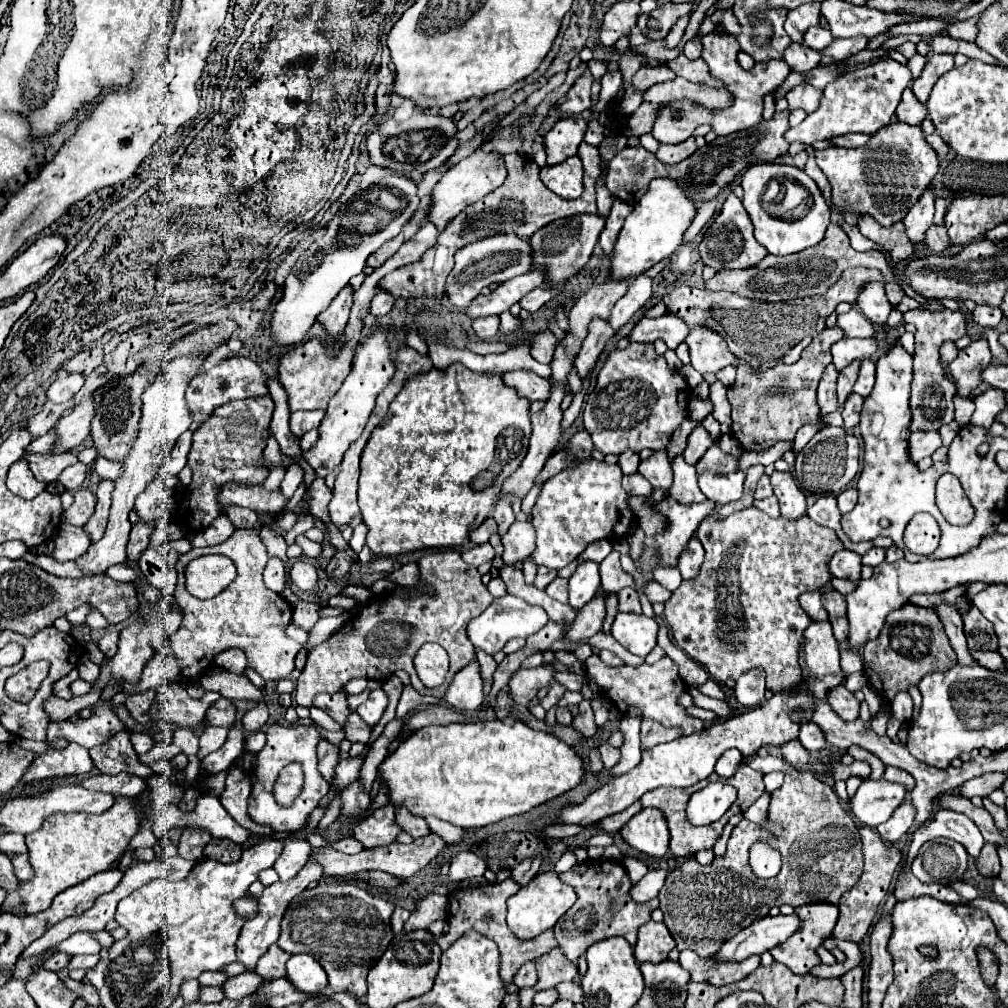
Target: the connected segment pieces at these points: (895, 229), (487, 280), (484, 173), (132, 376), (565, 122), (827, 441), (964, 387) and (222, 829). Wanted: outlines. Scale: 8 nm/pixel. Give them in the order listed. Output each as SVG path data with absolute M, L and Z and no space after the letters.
M864 215L864 217L858 217L858 229L864 237L884 247L884 251L890 255L890 261L888 261L890 269L894 269L900 261L912 257L914 253L914 243L906 237L906 227L902 225L902 221L892 227L882 227L872 217Z
M500 233L494 237L486 237L482 241L470 243L466 247L458 249L458 253L456 253L456 265L446 279L448 299L454 307L466 309L470 305L470 301L480 295L482 287L502 283L516 275L528 273L530 267L532 267L532 257L530 257L528 239L520 239L514 233Z
M476 149L470 157L462 159L456 167L448 169L442 179L438 181L438 185L432 191L432 199L430 199L430 211L426 221L430 221L432 225L436 225L438 231L442 231L450 219L454 219L464 207L476 203L478 199L482 199L484 195L488 195L490 191L494 191L498 185L502 185L506 179L506 169L502 159L490 155L490 153L480 153L480 149Z
M134 371L128 375L114 377L108 381L104 387L100 387L94 395L96 403L96 415L92 421L92 439L94 439L94 449L98 455L122 463L122 457L130 453L130 445L134 437L138 437L138 419L142 413L142 393L150 385L150 377L146 373Z
M566 117L560 119L546 135L544 145L548 153L548 165L556 165L566 161L568 157L576 155L578 145L584 139L584 133L588 129L588 121L584 117Z
M842 427L822 429L796 455L796 481L808 493L838 495L840 491L844 491L848 487L848 483L858 473L858 467L860 467L858 455L860 455L860 443L854 435L846 433Z
M986 339L974 341L966 349L960 349L958 357L948 365L956 381L956 395L962 399L970 399L972 391L982 383L982 369L986 369L990 363L992 355Z
M214 795L198 797L194 811L190 811L186 819L188 819L188 825L208 831L214 839L230 839L242 845L250 835L248 829L240 827L232 819L232 815L222 807L220 799Z

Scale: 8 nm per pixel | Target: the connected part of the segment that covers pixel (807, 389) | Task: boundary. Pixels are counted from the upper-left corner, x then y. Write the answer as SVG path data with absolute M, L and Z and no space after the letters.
M838 327L820 331L792 365L778 363L762 371L750 367L746 361L738 363L736 381L728 387L728 401L732 405L732 437L736 437L746 451L766 451L778 441L794 441L802 425L816 425L820 421L816 387L826 365L832 361L830 347L842 337L844 333Z

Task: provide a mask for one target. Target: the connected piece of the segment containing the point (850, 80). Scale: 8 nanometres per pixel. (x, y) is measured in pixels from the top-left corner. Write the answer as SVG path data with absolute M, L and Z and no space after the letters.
M878 57L876 61L864 65L858 65L854 71L848 71L844 75L840 75L838 79L834 79L830 85L826 85L820 107L814 113L808 113L808 117L798 125L786 131L786 141L788 143L804 143L804 145L812 145L816 141L822 139L830 139L830 137L838 137L838 135L846 135L846 133L868 133L874 135L878 133L882 127L886 127L898 107L900 95L902 91L912 83L912 73L908 69L908 65L902 65L890 57Z

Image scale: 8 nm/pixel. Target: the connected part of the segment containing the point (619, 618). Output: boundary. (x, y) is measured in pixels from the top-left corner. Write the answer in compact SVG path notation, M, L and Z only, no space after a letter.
M618 613L612 625L612 637L638 657L646 657L656 647L658 623L646 615Z

